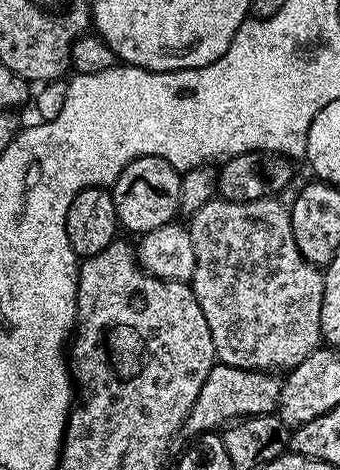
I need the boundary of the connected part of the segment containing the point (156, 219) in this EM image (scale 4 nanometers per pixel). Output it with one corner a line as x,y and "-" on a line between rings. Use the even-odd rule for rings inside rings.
141,156
126,164
110,188
119,225
125,231
127,228
133,234
141,234
171,223
180,212
181,181
182,173
162,156

